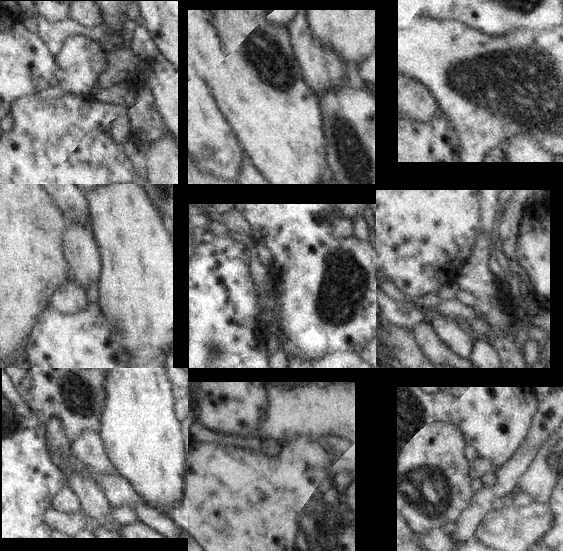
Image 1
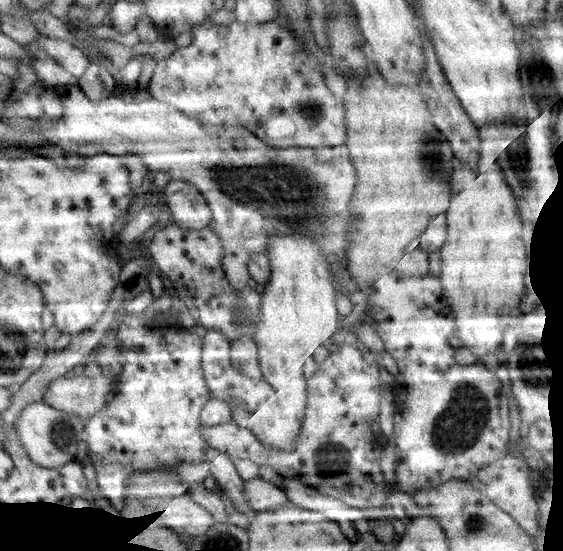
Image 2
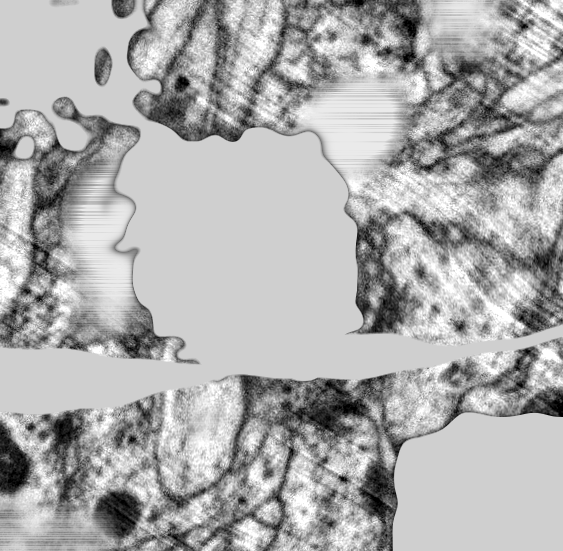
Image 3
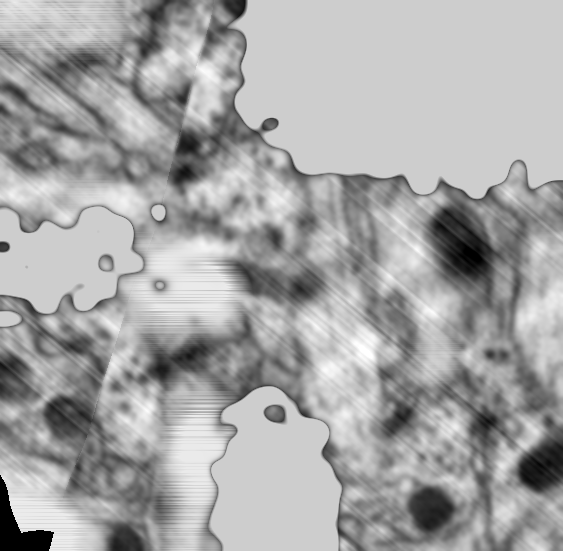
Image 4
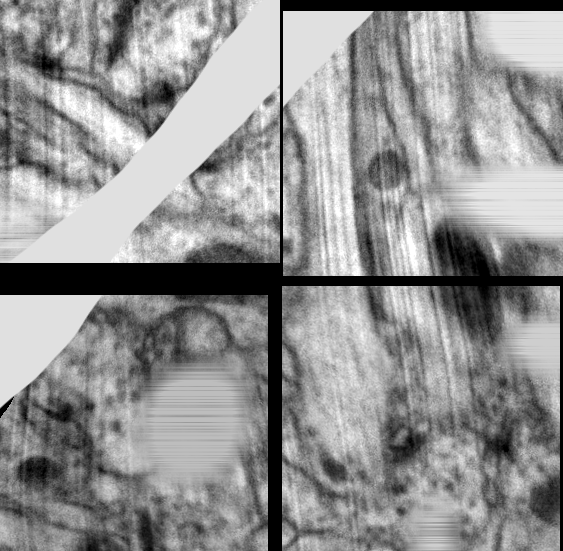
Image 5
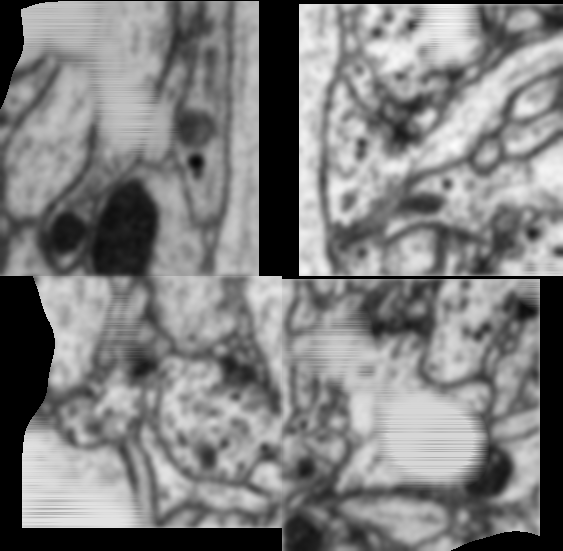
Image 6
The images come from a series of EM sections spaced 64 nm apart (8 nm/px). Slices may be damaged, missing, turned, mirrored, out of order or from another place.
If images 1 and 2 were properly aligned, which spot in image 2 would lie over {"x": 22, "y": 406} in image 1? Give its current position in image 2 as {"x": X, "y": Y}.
{"x": 185, "y": 316}

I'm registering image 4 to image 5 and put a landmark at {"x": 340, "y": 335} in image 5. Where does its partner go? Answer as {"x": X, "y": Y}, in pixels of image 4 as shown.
{"x": 335, "y": 319}

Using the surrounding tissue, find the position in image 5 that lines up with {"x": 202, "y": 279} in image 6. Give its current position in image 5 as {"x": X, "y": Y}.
{"x": 434, "y": 355}

